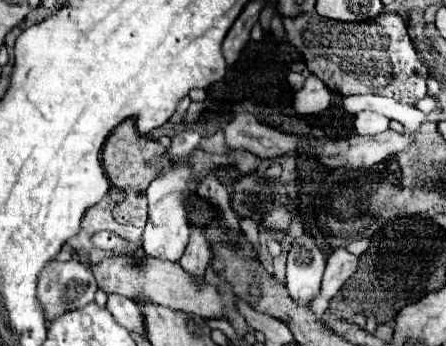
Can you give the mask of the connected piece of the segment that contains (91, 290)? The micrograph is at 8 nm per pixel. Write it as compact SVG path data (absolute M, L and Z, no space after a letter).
M52 261L48 263L42 273L38 275L38 301L40 307L44 309L46 321L52 321L68 311L74 309L82 309L86 303L94 301L94 293L96 293L96 279L94 275L90 275L90 267L80 263L80 261L68 261L68 263L60 263L60 261Z

